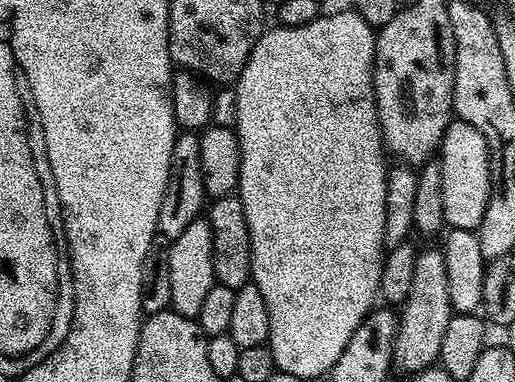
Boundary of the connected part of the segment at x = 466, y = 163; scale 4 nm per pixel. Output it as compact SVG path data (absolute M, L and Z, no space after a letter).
M452 118L445 129L443 142L437 152L441 165L441 201L445 201L443 222L448 228L475 231L485 217L485 205L491 196L491 170L489 169L489 149L485 137L473 129L464 119Z

